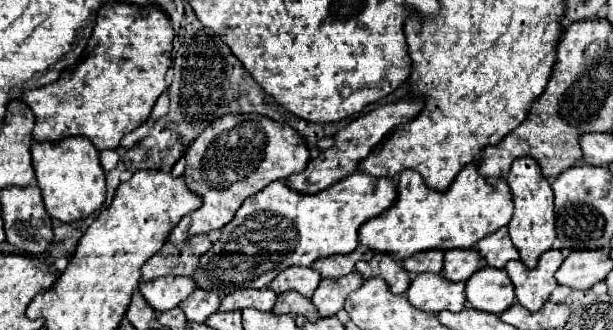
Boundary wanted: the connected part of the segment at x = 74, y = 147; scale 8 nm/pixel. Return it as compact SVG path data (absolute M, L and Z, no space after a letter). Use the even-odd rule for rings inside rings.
M70 137L58 143L36 141L32 143L32 167L50 217L60 219L62 223L74 223L102 207L106 199L106 181L98 161L98 151L90 139Z

